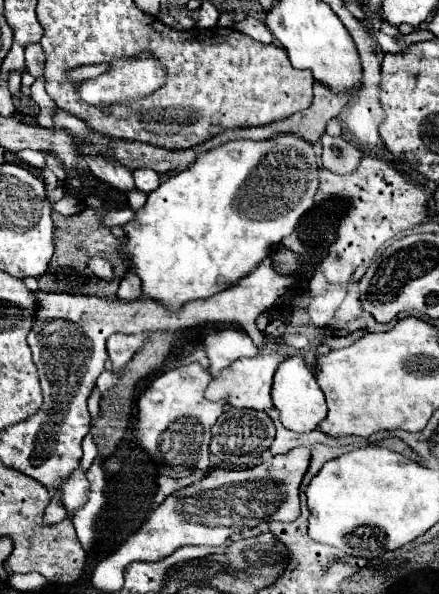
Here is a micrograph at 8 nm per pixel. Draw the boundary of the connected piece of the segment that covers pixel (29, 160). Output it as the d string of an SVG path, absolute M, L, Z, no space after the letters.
M22 150L22 152L16 152L16 158L20 158L22 162L34 166L34 168L44 168L46 162L44 162L44 154L42 152L36 152L36 150Z

